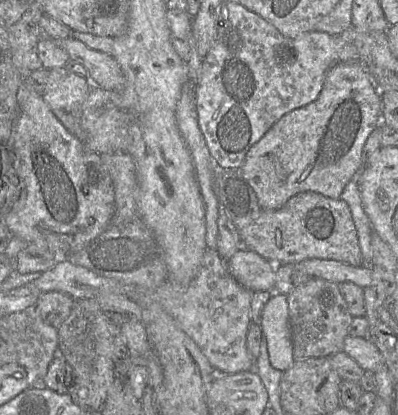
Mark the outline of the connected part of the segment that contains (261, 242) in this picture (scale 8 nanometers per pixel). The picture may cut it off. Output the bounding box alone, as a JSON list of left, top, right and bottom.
[239,191,363,266]

